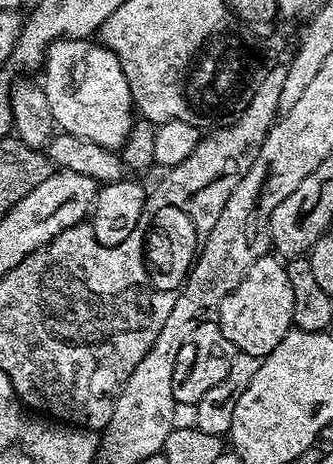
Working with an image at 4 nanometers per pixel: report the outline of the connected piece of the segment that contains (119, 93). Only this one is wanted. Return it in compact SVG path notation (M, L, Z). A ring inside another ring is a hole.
M61 38L47 51L46 70L47 79L42 79L41 85L62 133L114 151L126 144L133 125L133 103L123 66L114 52L95 40Z

